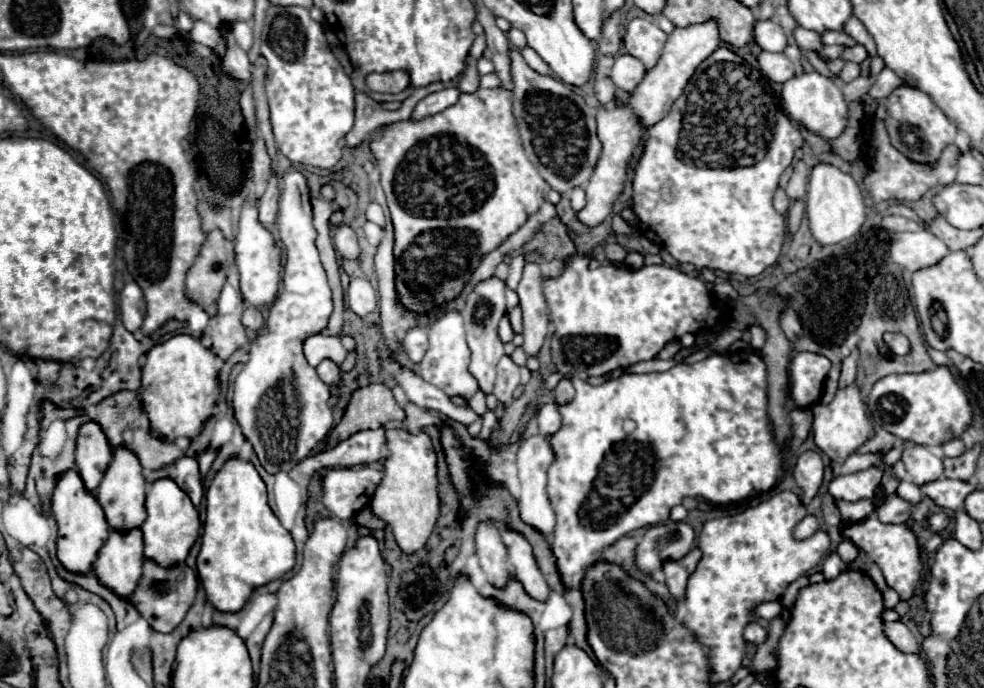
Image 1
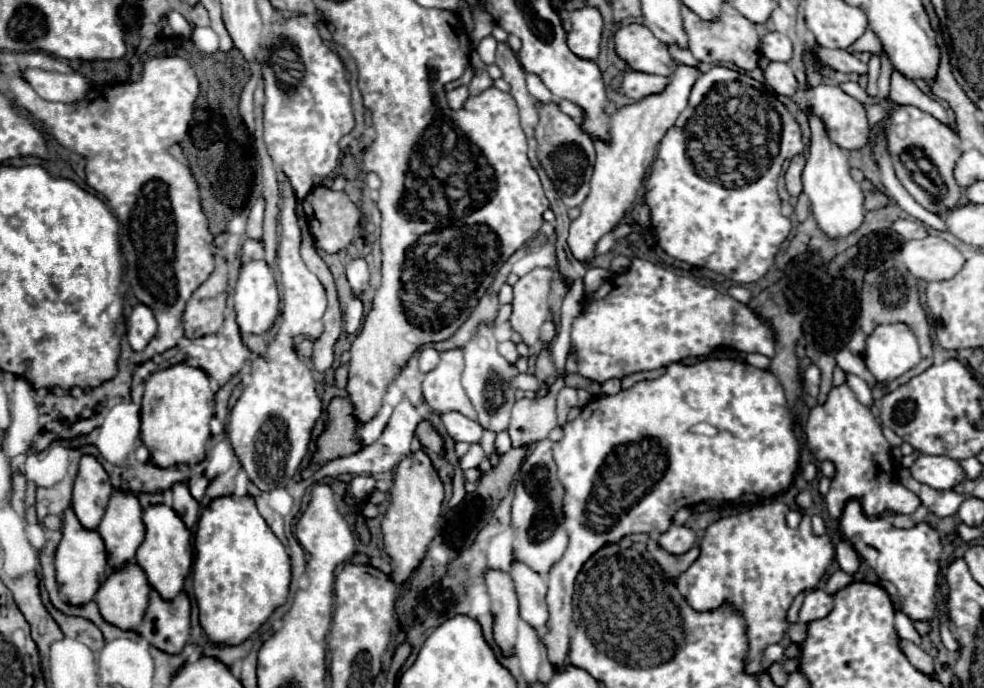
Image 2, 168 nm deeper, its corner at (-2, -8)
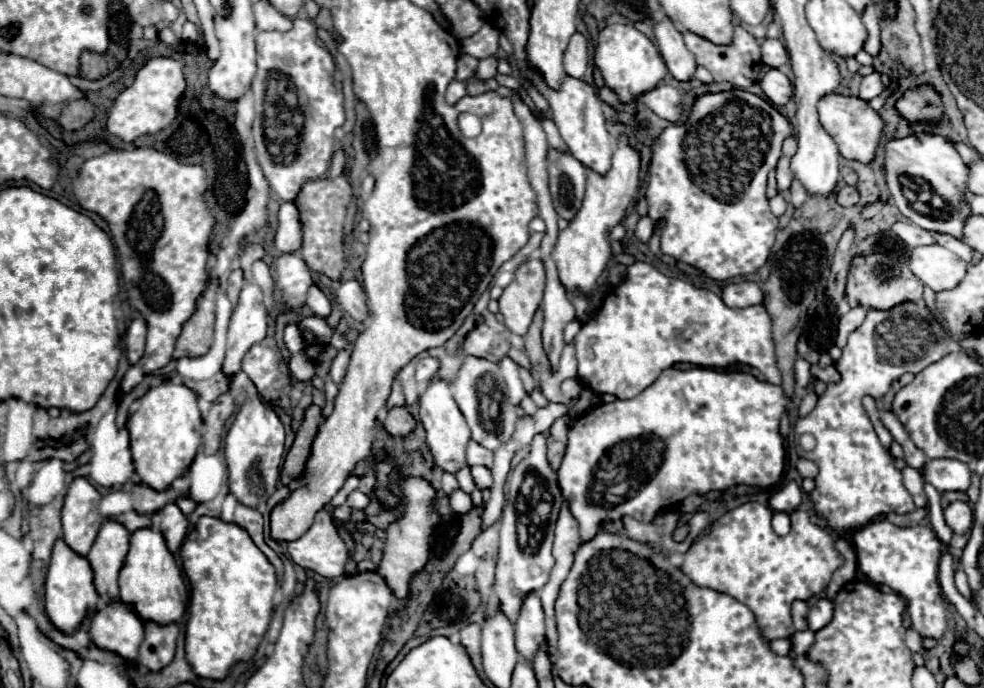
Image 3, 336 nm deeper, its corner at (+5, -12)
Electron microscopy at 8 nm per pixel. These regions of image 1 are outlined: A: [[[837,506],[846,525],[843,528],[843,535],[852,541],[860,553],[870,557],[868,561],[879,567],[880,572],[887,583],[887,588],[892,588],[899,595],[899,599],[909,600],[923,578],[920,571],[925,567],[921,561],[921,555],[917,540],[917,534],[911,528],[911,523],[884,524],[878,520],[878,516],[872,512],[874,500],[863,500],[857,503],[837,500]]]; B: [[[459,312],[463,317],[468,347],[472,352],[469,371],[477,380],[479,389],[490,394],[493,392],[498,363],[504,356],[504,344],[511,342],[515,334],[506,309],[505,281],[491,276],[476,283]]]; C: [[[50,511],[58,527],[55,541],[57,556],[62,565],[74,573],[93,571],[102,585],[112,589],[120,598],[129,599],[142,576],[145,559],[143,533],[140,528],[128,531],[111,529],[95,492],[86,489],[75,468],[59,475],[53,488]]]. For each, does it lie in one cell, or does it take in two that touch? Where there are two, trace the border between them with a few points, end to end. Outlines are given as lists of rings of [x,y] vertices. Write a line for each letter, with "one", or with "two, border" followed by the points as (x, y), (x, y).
A: two, border (873, 513), (868, 514), (857, 522), (846, 524)
B: two, border (506, 312), (500, 317), (497, 330), (503, 344)
C: two, border (111, 529), (97, 551), (92, 563), (92, 570)

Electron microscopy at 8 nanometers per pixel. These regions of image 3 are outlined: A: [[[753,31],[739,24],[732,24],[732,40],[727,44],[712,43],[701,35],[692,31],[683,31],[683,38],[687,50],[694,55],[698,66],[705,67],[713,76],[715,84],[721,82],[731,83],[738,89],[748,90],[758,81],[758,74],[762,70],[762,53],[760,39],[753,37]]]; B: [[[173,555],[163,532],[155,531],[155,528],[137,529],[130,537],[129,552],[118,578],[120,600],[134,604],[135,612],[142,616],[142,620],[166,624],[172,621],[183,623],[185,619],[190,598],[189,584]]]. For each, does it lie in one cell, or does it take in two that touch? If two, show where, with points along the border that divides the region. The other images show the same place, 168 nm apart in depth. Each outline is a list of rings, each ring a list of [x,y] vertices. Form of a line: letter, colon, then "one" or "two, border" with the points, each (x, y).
A: one
B: one

